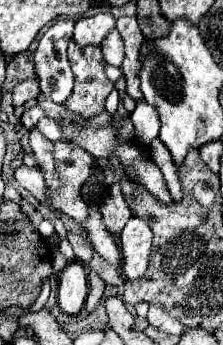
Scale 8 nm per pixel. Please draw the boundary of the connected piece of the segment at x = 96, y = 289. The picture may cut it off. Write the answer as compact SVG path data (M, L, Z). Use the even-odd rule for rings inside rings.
M89 275L89 295L87 295L87 301L85 301L85 309L87 311L93 311L95 305L99 303L101 295L103 295L103 289L105 289L105 281L97 275Z

